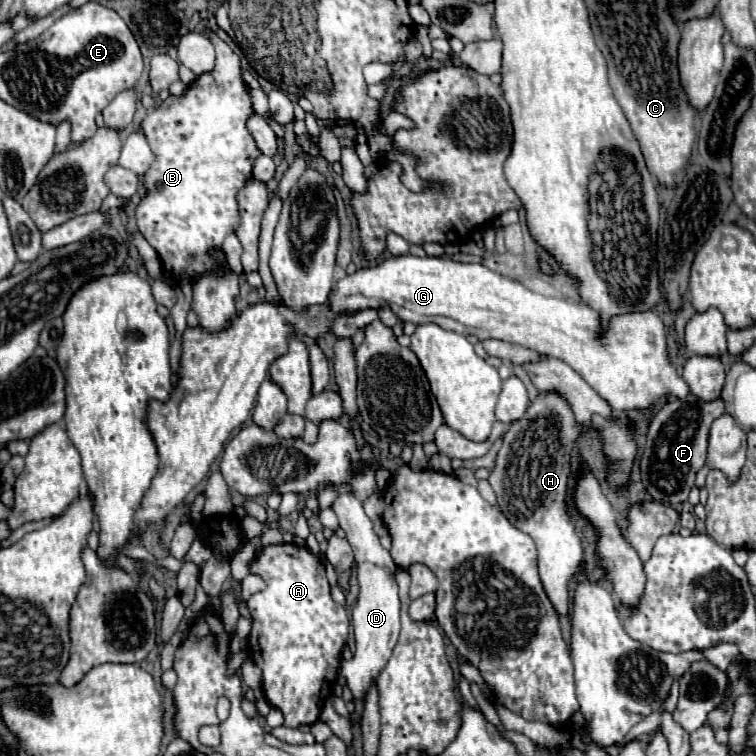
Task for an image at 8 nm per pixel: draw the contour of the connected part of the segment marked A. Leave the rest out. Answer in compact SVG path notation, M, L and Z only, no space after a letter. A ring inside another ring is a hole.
M283 543L265 547L257 559L251 561L251 573L265 579L267 587L261 593L249 597L247 605L253 617L253 629L249 635L249 655L259 661L255 663L263 671L263 691L267 701L281 709L287 727L313 725L319 719L325 699L331 695L337 671L341 665L341 651L349 633L349 617L343 605L331 599L329 581L325 577L325 567L317 555L307 547L297 543Z

